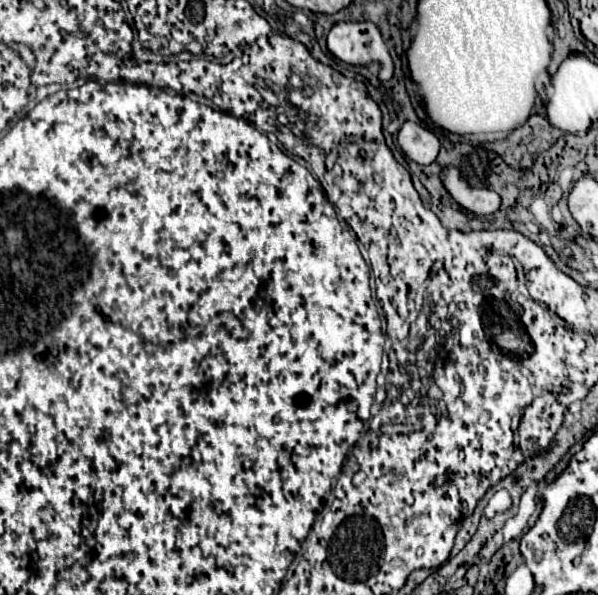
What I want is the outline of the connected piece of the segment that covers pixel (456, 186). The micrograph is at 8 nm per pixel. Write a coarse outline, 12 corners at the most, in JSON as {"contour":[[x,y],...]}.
{"contour":[[450,167],[442,177],[452,197],[472,215],[496,213],[502,197],[470,189]]}

